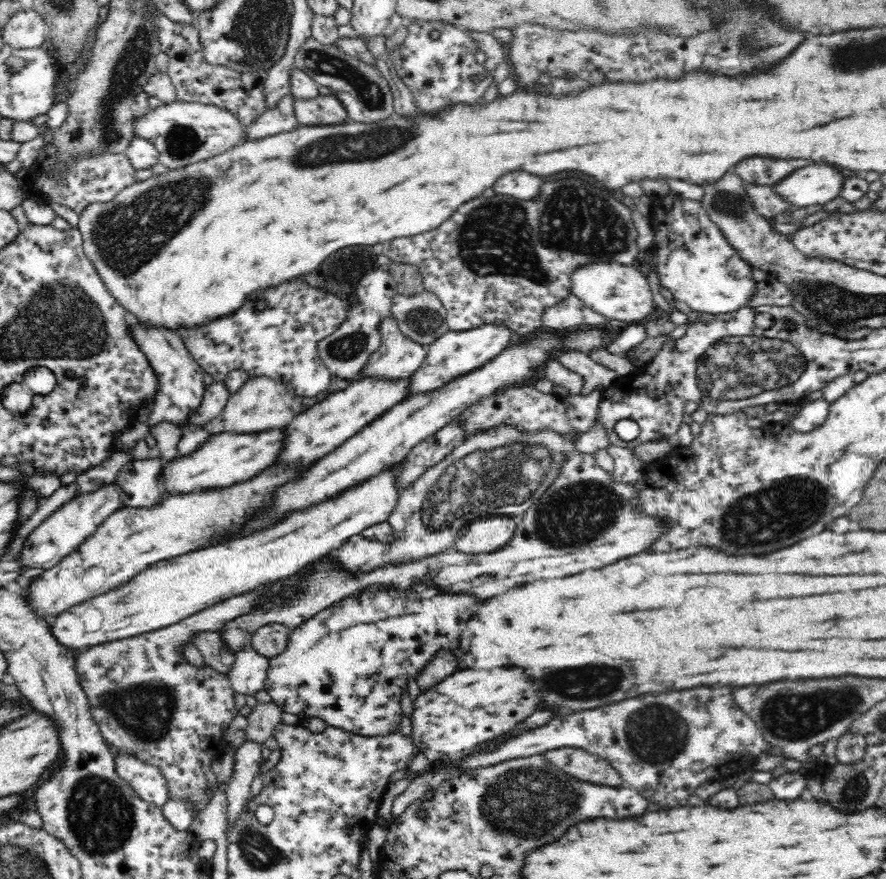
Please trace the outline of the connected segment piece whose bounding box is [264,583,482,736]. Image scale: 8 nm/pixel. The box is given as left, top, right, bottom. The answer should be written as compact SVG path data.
M416 583L405 591L396 592L388 589L374 589L374 587L365 588L355 597L345 598L344 602L336 602L334 606L324 608L312 618L303 622L295 629L291 629L289 641L286 650L282 654L276 655L269 659L268 672L264 688L270 694L274 703L276 703L284 713L292 713L300 717L306 714L307 718L319 718L326 721L327 725L335 726L342 730L359 734L360 736L386 736L392 732L399 732L400 720L402 720L402 711L400 709L400 697L406 691L408 678L416 677L416 674L428 666L428 662L434 658L434 654L440 648L452 650L458 648L458 640L460 634L466 634L466 624L470 618L474 618L479 612L482 599L476 598L476 595L462 593L446 593L440 589L436 589L434 585L426 585L426 583Z

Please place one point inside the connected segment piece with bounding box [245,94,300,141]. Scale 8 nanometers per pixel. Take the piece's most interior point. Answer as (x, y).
(272, 121)

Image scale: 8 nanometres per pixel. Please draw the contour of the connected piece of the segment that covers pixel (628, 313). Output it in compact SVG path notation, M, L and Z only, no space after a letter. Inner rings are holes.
M594 262L578 266L570 276L572 294L576 295L588 308L609 320L641 323L656 308L646 271L642 265L626 266L617 262Z

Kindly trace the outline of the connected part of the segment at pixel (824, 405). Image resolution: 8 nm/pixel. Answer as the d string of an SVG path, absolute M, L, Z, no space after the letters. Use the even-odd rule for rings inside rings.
M819 395L809 397L793 407L794 415L791 424L800 432L808 432L819 427L829 415L830 403Z

